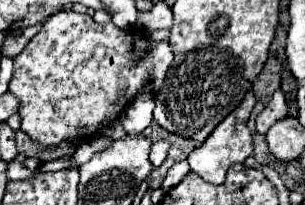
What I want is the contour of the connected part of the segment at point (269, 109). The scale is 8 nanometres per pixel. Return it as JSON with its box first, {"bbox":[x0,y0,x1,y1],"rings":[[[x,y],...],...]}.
{"bbox":[255,89,287,133],"rings":[[[277,89],[277,91],[273,93],[271,101],[267,103],[267,107],[265,107],[265,109],[259,113],[259,117],[257,117],[257,125],[255,125],[257,133],[265,133],[265,131],[273,125],[273,121],[283,119],[285,115],[287,115],[285,95],[281,93],[281,89]]]}

